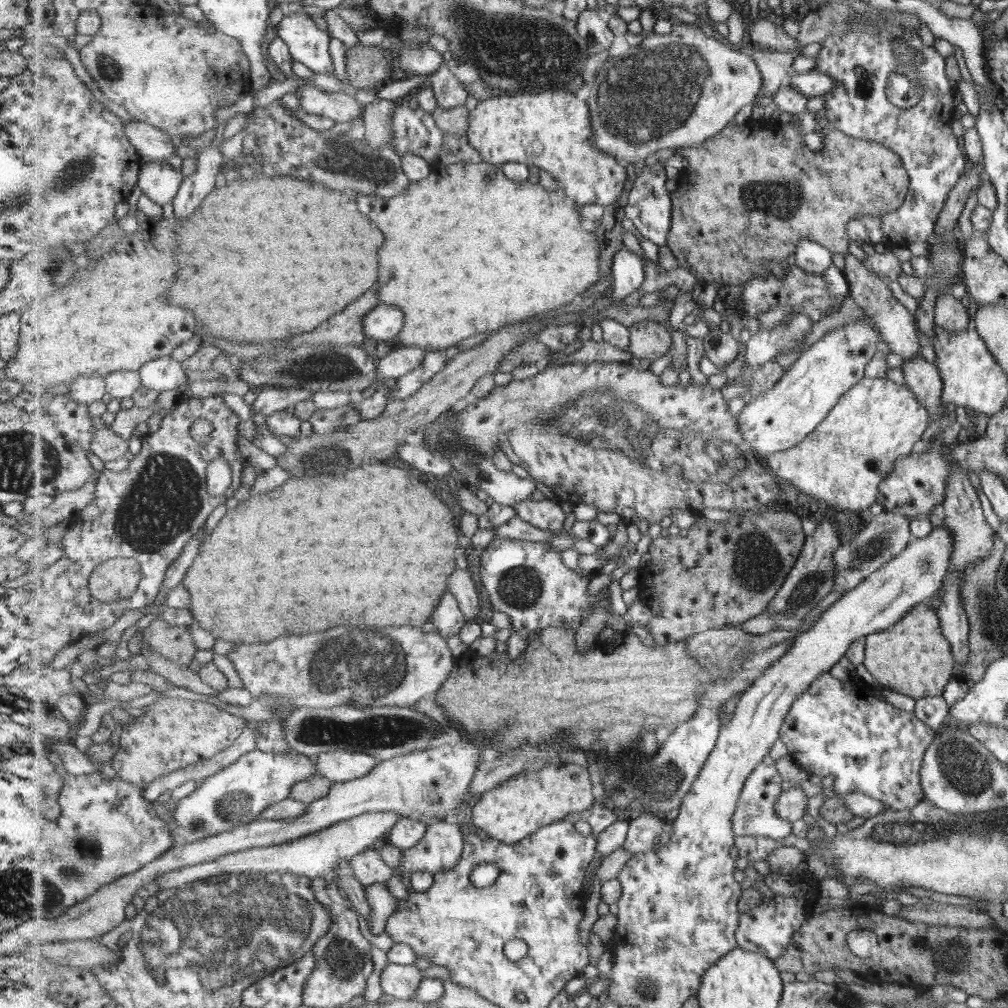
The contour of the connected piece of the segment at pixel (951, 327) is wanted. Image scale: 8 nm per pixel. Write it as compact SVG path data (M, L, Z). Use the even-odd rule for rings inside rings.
M958 291L939 295L939 297L932 300L934 302L934 324L941 327L941 329L952 333L971 325L965 307L961 304Z

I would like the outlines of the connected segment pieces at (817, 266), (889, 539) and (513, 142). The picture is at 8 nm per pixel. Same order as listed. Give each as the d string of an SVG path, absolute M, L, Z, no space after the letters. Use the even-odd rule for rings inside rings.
M801 240L794 252L794 262L801 270L822 275L833 265L833 253L814 240Z
M882 510L879 514L869 517L865 527L845 544L835 550L835 586L833 590L847 592L863 583L877 569L884 566L888 560L896 558L908 544L908 517L897 512Z
M539 90L530 94L507 96L503 93L484 99L469 114L470 144L482 153L485 163L505 165L513 162L534 165L549 173L577 206L599 204L606 207L617 202L617 198L625 192L625 182L629 178L626 164L619 162L615 155L601 151L594 146L596 134L592 125L592 109L589 103L579 100L570 91Z

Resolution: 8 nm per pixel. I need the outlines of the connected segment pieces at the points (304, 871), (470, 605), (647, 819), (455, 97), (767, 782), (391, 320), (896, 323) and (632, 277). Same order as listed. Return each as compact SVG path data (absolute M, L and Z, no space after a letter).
M392 811L369 812L363 816L355 816L351 820L343 820L324 831L311 833L295 840L285 842L280 845L257 846L257 848L246 848L235 853L220 856L209 862L193 864L193 866L181 867L177 870L165 873L156 880L160 885L160 891L168 888L183 887L184 884L208 879L223 873L252 873L252 872L289 872L299 876L313 878L321 877L324 872L337 869L339 859L353 860L355 855L371 848L377 840L387 839L391 834L391 829L400 820L397 813Z
M457 568L455 574L449 580L448 590L457 597L459 606L463 610L463 613L465 613L468 622L475 620L477 616L483 614L479 592L475 588L475 582L473 582L469 571Z
M643 811L629 822L627 838L623 842L624 850L638 856L640 853L653 851L663 830L669 827L669 824L667 818Z
M445 64L430 75L427 85L434 90L439 107L450 109L463 106L469 98L468 86L463 84Z
M767 756L745 782L739 802L737 802L737 810L733 814L733 830L736 832L736 836L761 835L784 839L791 834L791 830L793 830L791 821L781 818L775 808L777 799L784 794L783 788L781 788L784 777L781 776L776 762L777 760Z
M381 302L363 320L367 338L374 338L379 344L391 341L405 326L403 309Z
M851 253L846 255L845 262L846 267L843 272L850 285L850 296L866 315L875 318L880 336L887 343L887 353L899 354L902 360L919 355L917 330L913 324L913 317L905 306L891 295L886 282L877 277L876 273L873 273L863 261L859 261Z
M626 248L616 252L613 262L613 304L622 306L622 298L641 288L641 284L645 282L647 264L645 264L645 257L641 258L639 254L629 252Z

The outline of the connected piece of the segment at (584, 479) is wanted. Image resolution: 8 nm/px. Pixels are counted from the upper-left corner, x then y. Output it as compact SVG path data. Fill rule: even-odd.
M605 360L546 366L535 376L511 382L508 386L495 386L485 398L480 400L461 398L451 408L451 412L457 412L455 432L462 437L461 444L470 445L477 452L483 452L488 456L493 456L497 452L497 448L500 447L509 458L511 472L516 476L520 478L531 477L543 482L543 484L555 491L559 500L595 505L598 512L615 512L615 514L622 517L625 524L634 525L641 522L641 520L646 520L648 524L657 524L665 516L671 516L673 508L689 510L696 514L707 510L707 508L745 512L760 510L761 506L771 504L771 502L779 505L779 496L783 494L783 487L786 484L779 480L777 476L771 476L769 470L761 464L757 455L753 453L751 445L745 441L745 437L741 434L738 417L729 412L727 401L723 398L723 392L720 389L713 388L708 383L706 385L697 385L690 382L687 386L681 386L674 380L673 384L665 384L661 381L661 375L653 374L651 370L641 371L630 363Z

